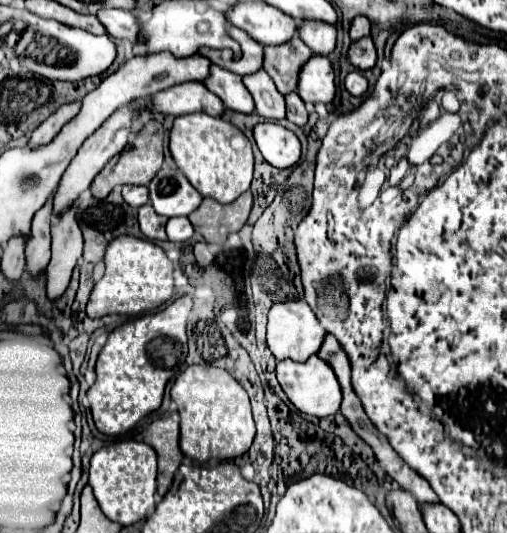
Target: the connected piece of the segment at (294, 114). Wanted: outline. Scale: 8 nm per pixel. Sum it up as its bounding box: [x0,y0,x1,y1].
[285,93,309,127]

